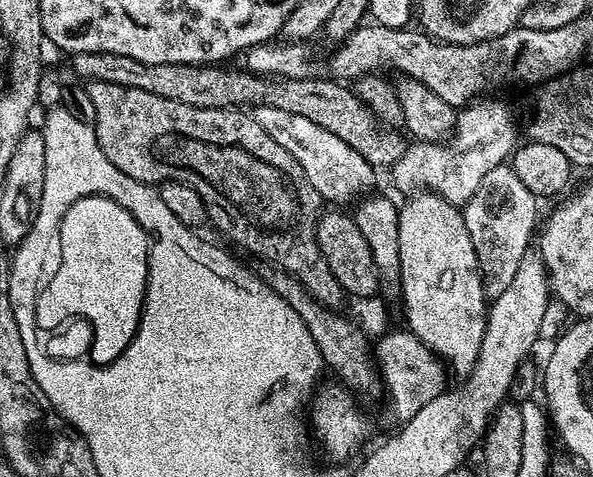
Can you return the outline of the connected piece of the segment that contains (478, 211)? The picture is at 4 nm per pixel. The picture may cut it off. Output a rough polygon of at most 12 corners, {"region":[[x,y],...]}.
{"region":[[504,164],[462,207],[483,284],[505,292],[540,221]]}

